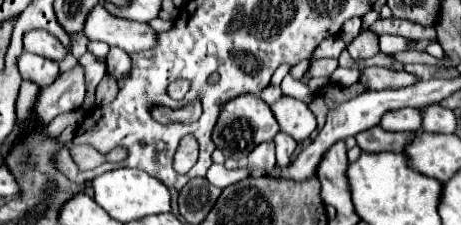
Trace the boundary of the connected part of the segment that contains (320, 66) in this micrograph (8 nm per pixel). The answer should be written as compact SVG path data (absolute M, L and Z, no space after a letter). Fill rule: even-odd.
M319 58L319 60L315 60L315 62L311 64L311 68L303 74L301 80L307 82L307 80L311 80L311 78L315 78L315 76L325 76L325 78L329 78L335 68L337 68L337 58Z

